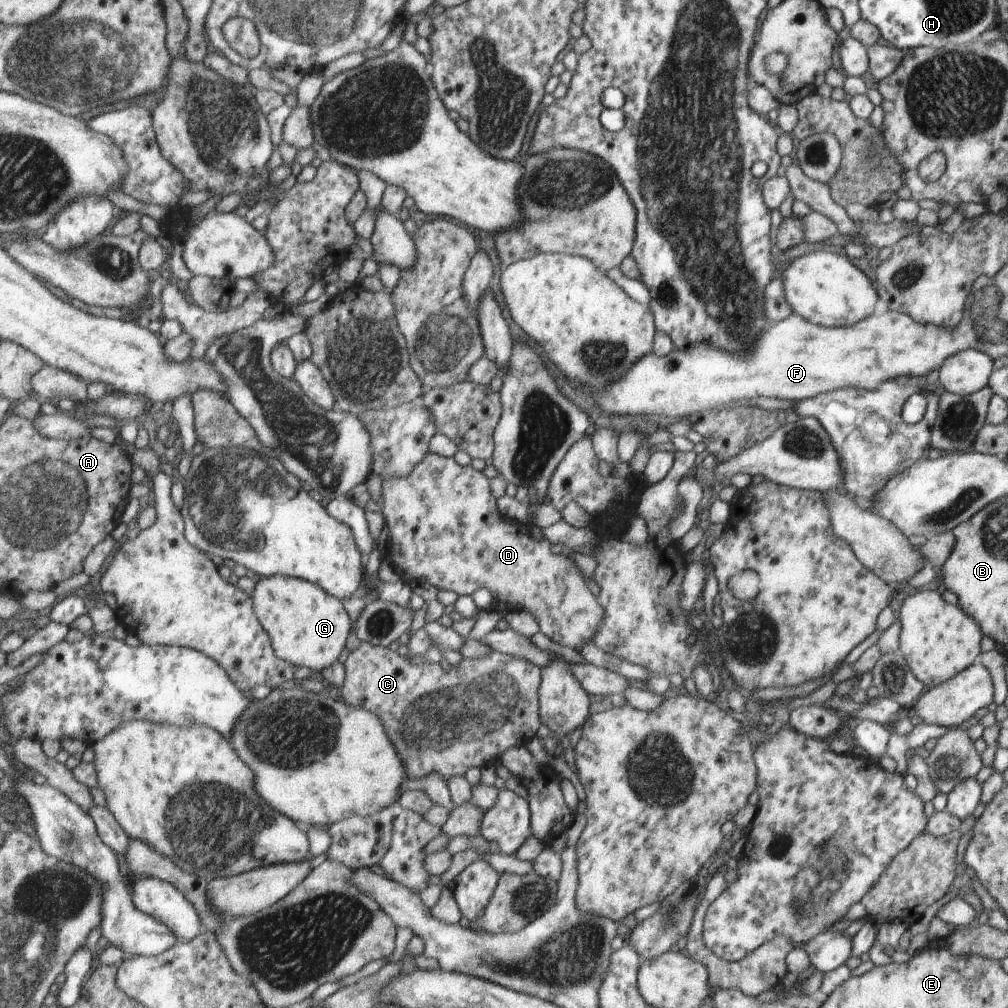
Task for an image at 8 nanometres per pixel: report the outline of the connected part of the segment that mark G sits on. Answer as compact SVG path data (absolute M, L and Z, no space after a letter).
M287 576L261 577L252 594L255 613L270 635L278 658L297 667L308 667L317 673L331 668L346 648L351 632L351 618L341 599L321 586L301 578Z

